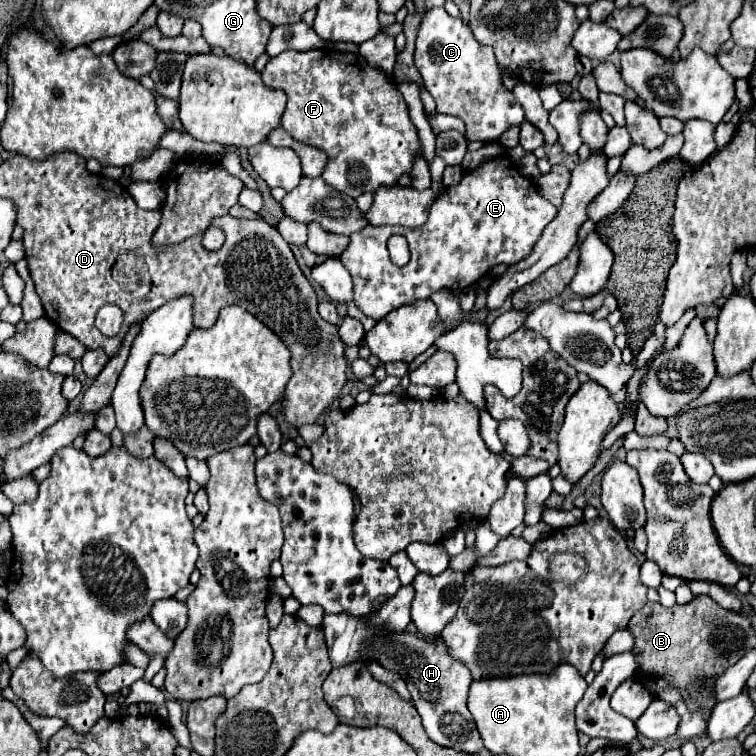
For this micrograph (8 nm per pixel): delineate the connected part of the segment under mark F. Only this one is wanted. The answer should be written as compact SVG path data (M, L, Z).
M286 50L268 60L262 70L262 80L268 88L284 90L288 96L280 126L296 140L320 148L328 154L328 166L322 178L336 190L358 198L360 194L374 194L380 186L396 186L402 174L412 172L412 164L422 156L422 144L416 126L408 118L408 108L396 86L370 86L374 74L370 70L338 70L338 52L332 50Z

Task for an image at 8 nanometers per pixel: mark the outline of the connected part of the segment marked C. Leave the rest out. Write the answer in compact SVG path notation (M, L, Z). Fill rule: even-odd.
M432 8L422 18L414 60L424 78L426 90L436 100L438 112L462 118L466 122L468 140L494 142L510 126L520 126L524 122L520 102L500 80L500 68L492 48L480 44L470 26L460 18L452 18L444 8Z

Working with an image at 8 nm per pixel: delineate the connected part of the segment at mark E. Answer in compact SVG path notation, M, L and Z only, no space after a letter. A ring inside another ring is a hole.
M508 156L492 158L484 164L480 164L474 170L466 170L462 174L462 180L456 186L444 188L432 208L428 222L420 228L404 228L404 226L366 226L364 230L356 232L350 236L350 246L348 250L340 256L342 264L350 270L354 278L354 304L370 318L382 320L388 312L408 304L416 302L422 298L430 298L438 290L454 290L462 292L482 280L496 264L516 264L524 260L534 244L538 242L544 226L552 222L556 216L556 206L550 202L544 202L544 198L538 194L536 184L522 176L520 166L516 166ZM394 234L402 234L408 240L410 246L410 262L406 266L396 266L392 264L388 250L386 250L386 240Z

